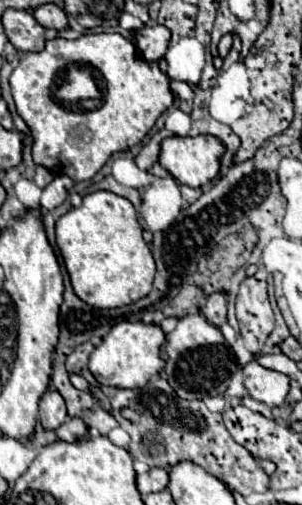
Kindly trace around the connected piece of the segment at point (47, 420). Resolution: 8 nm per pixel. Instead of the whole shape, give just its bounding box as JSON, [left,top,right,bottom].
[40,385,68,429]

